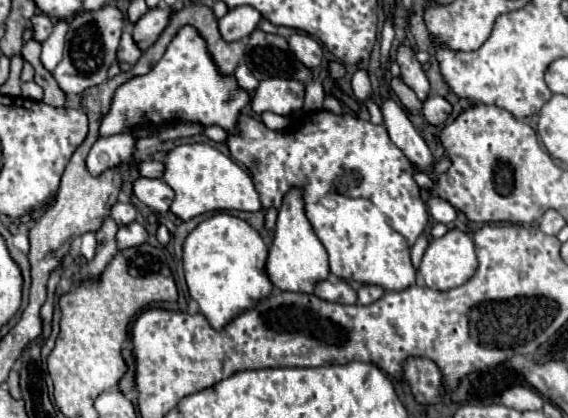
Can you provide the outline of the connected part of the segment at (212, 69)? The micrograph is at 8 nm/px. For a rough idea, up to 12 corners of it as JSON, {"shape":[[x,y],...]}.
{"shape":[[185,25],[115,91],[101,135],[195,121],[235,135],[249,93]]}

